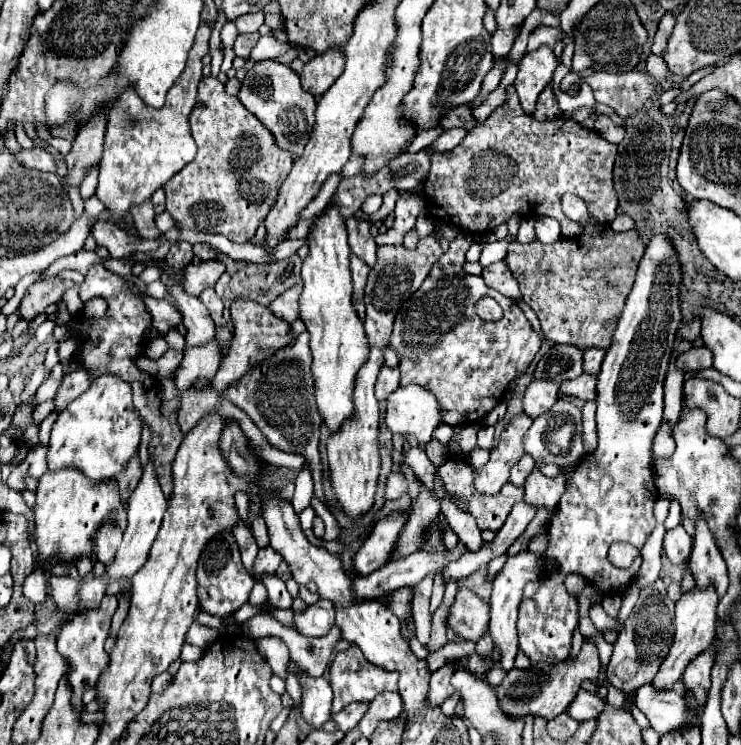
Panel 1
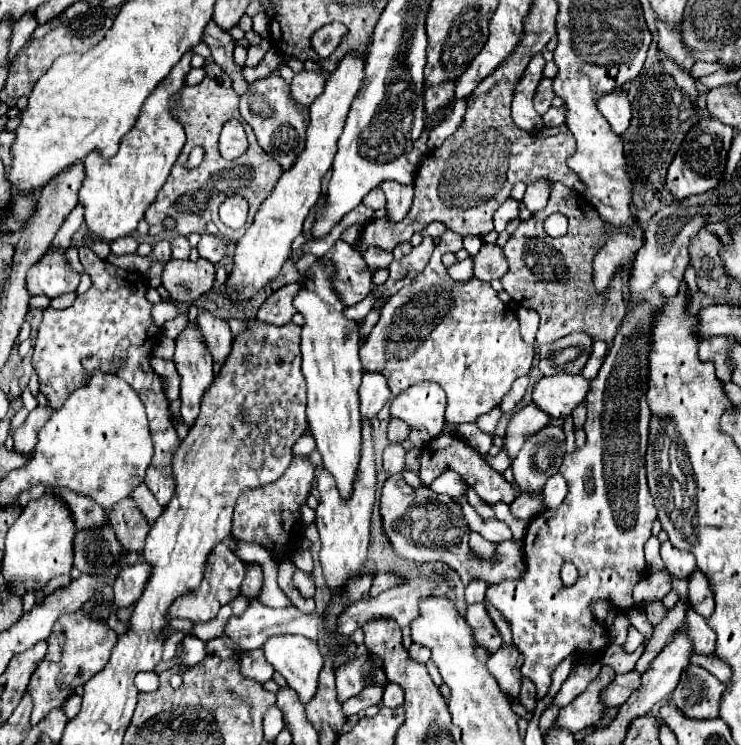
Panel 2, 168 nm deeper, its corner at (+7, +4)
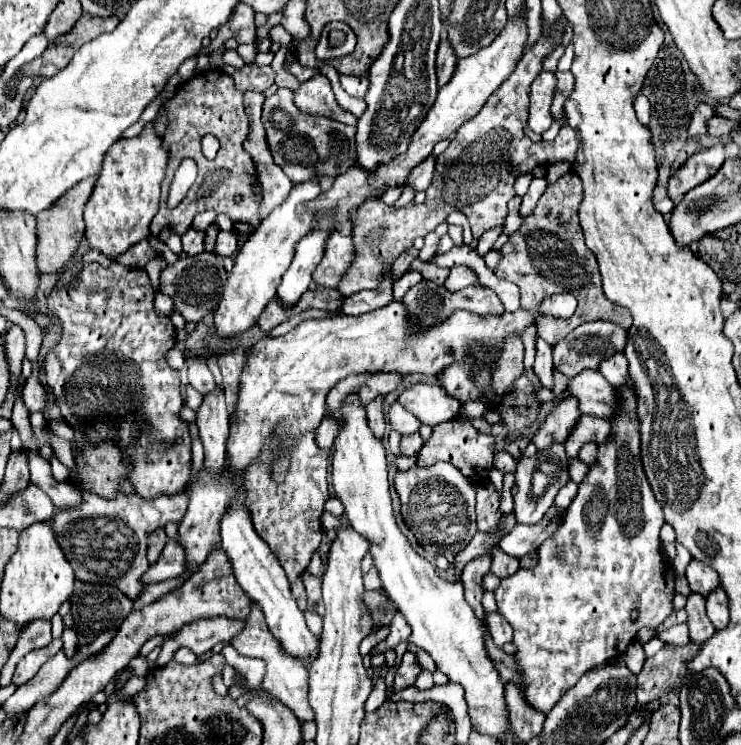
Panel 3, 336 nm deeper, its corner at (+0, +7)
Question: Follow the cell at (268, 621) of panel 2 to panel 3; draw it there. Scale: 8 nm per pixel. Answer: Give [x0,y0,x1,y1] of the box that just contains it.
[155,619,243,667]

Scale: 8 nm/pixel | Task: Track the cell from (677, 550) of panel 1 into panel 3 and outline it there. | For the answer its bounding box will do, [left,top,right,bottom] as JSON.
[685,561,721,597]

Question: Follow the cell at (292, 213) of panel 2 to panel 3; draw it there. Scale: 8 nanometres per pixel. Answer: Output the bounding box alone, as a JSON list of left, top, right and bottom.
[213,177,321,339]

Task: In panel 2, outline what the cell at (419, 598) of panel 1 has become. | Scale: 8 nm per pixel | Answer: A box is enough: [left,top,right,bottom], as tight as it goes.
[370,573,401,597]

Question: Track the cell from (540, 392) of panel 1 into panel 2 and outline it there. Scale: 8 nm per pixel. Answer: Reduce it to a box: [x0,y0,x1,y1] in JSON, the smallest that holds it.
[532,374,588,420]

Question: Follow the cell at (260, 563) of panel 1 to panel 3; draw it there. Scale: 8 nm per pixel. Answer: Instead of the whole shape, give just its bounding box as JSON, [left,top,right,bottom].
[231,603,313,721]

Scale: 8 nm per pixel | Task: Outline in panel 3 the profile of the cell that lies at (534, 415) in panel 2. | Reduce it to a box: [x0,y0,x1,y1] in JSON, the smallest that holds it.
[533,397,581,449]

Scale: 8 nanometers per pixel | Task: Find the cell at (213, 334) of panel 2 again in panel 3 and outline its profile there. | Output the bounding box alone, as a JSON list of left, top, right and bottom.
[219,349,245,417]

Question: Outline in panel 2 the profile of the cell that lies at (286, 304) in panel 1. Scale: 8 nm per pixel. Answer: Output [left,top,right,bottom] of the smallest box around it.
[258,284,300,324]

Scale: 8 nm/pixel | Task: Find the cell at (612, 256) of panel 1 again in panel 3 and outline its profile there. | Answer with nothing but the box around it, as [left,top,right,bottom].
[493,171,631,346]

